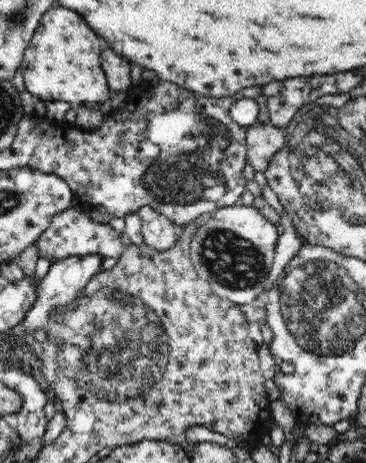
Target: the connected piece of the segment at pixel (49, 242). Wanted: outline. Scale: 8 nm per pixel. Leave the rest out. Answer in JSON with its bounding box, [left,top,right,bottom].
[35,208,126,262]

